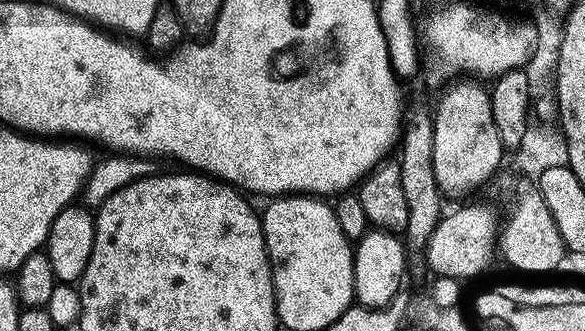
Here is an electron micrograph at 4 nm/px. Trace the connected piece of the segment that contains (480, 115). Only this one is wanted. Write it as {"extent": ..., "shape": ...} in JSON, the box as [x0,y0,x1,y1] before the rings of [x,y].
{"extent":[433,81,503,199],"shape":[[[453,81],[449,88],[441,95],[441,100],[438,103],[435,103],[435,114],[433,116],[434,123],[434,175],[435,181],[438,183],[438,189],[441,192],[442,196],[448,197],[449,195],[453,199],[457,199],[460,195],[469,195],[472,193],[476,187],[481,187],[497,170],[501,167],[501,153],[503,153],[503,146],[500,141],[499,132],[495,127],[495,120],[492,117],[491,113],[491,101],[490,97],[490,88],[488,86],[480,87],[480,82],[469,81],[473,83],[457,83],[461,81]]]}

